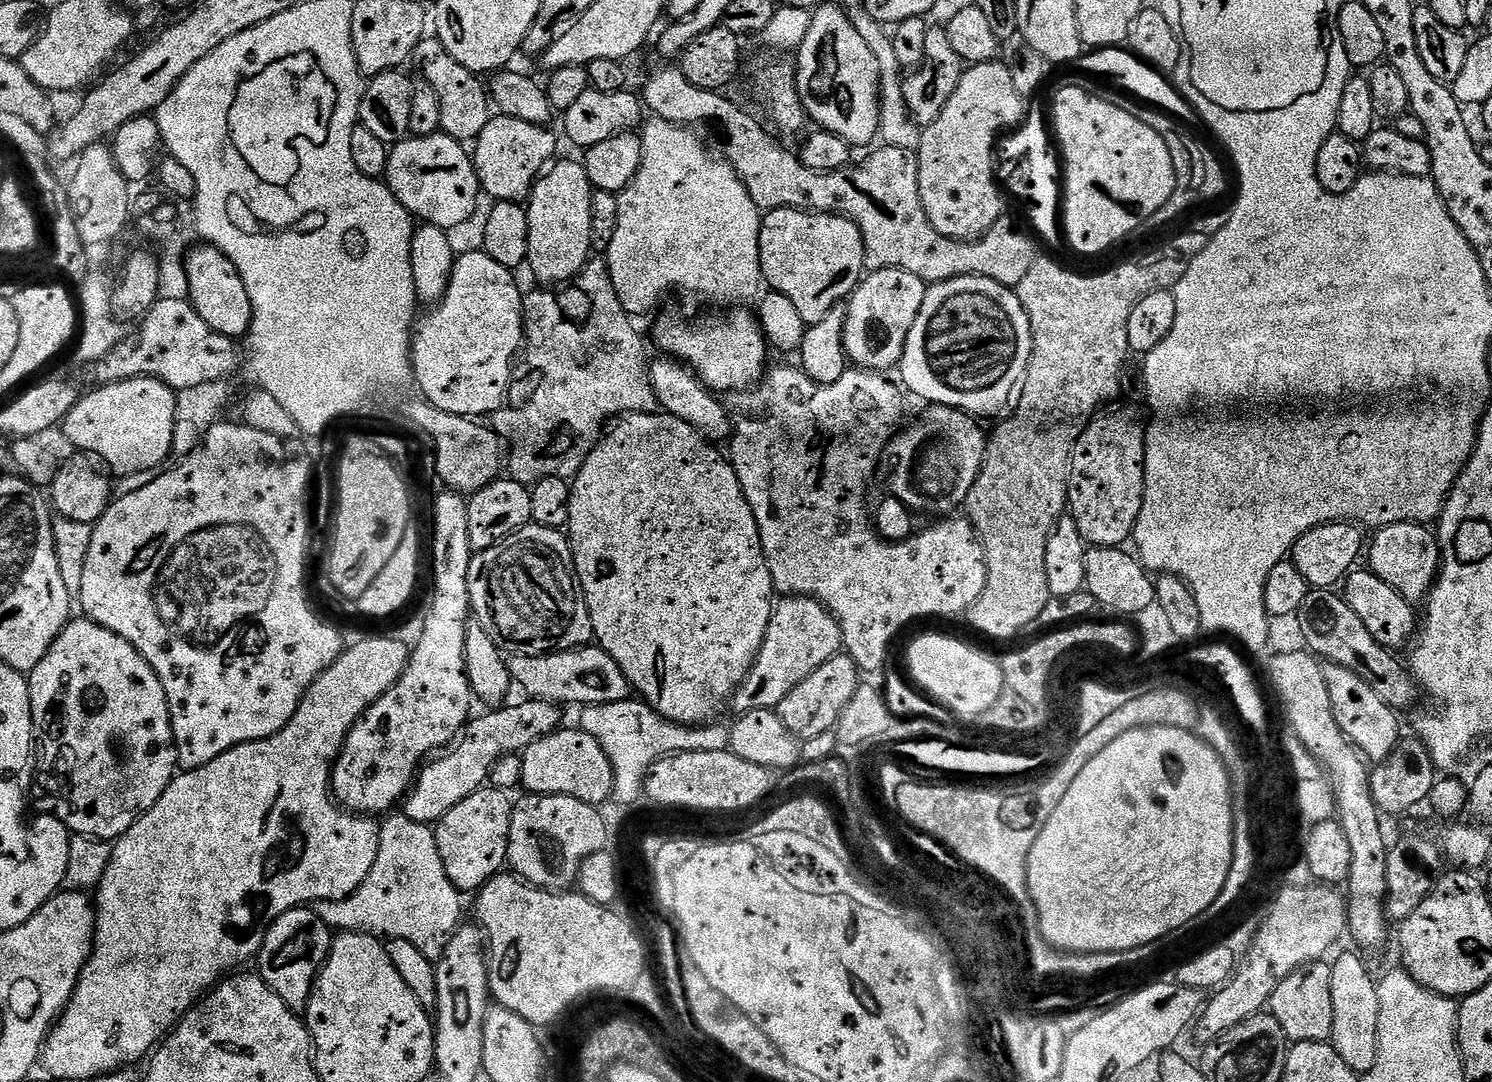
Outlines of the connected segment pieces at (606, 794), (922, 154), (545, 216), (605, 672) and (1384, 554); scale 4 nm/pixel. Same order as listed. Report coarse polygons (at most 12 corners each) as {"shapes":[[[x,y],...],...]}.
{"shapes":[[[575,727],[520,756],[523,791],[597,806],[615,778],[605,750]],[[1007,63],[960,74],[920,133],[926,218],[979,240],[1002,218],[992,151],[1023,121]],[[553,163],[526,201],[527,267],[567,285],[592,251],[592,183]],[[599,646],[507,657],[525,697],[557,706],[629,699]],[[1375,529],[1367,567],[1416,606],[1440,572],[1437,533]]]}

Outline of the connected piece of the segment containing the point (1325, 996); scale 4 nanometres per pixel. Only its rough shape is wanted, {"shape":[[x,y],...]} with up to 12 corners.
{"shape":[[1331,963],[1282,978],[1270,1015],[1292,1044],[1331,1041]]}

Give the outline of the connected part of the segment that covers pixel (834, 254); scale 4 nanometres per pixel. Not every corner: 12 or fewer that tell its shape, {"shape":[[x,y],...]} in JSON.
{"shape":[[831,212],[760,221],[760,275],[808,325],[865,272],[862,234]]}

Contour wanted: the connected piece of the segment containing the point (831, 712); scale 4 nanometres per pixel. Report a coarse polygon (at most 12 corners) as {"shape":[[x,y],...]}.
{"shape":[[848,655],[818,666],[774,710],[797,741],[835,729],[862,673]]}

